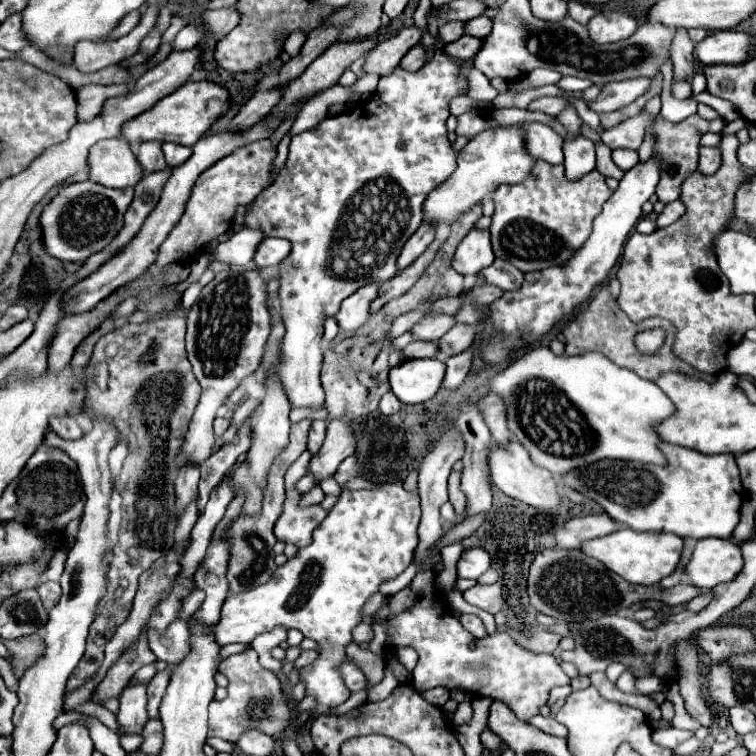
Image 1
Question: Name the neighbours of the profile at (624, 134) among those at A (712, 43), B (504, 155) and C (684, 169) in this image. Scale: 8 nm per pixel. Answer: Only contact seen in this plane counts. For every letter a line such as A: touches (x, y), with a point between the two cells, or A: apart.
A: apart
B: apart
C: touches (650, 124)

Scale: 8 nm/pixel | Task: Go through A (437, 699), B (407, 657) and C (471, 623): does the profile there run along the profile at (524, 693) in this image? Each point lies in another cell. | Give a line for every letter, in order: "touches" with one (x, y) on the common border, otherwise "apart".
A: touches (434, 688)
B: touches (413, 650)
C: touches (469, 631)

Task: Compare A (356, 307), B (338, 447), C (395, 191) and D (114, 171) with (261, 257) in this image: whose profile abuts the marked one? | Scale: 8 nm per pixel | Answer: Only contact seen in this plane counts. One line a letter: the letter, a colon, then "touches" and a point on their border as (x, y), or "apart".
A: apart
B: apart
C: touches (284, 239)
D: apart

